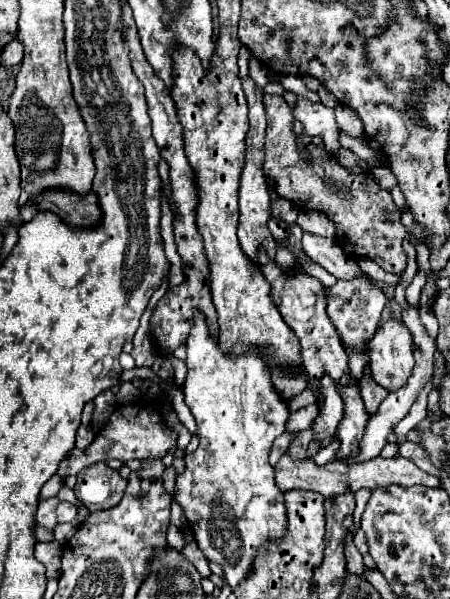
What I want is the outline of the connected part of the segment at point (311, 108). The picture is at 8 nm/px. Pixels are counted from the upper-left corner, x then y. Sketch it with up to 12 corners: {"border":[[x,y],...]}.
{"border":[[298,96],[292,110],[306,134],[326,152],[340,150],[334,110]]}

